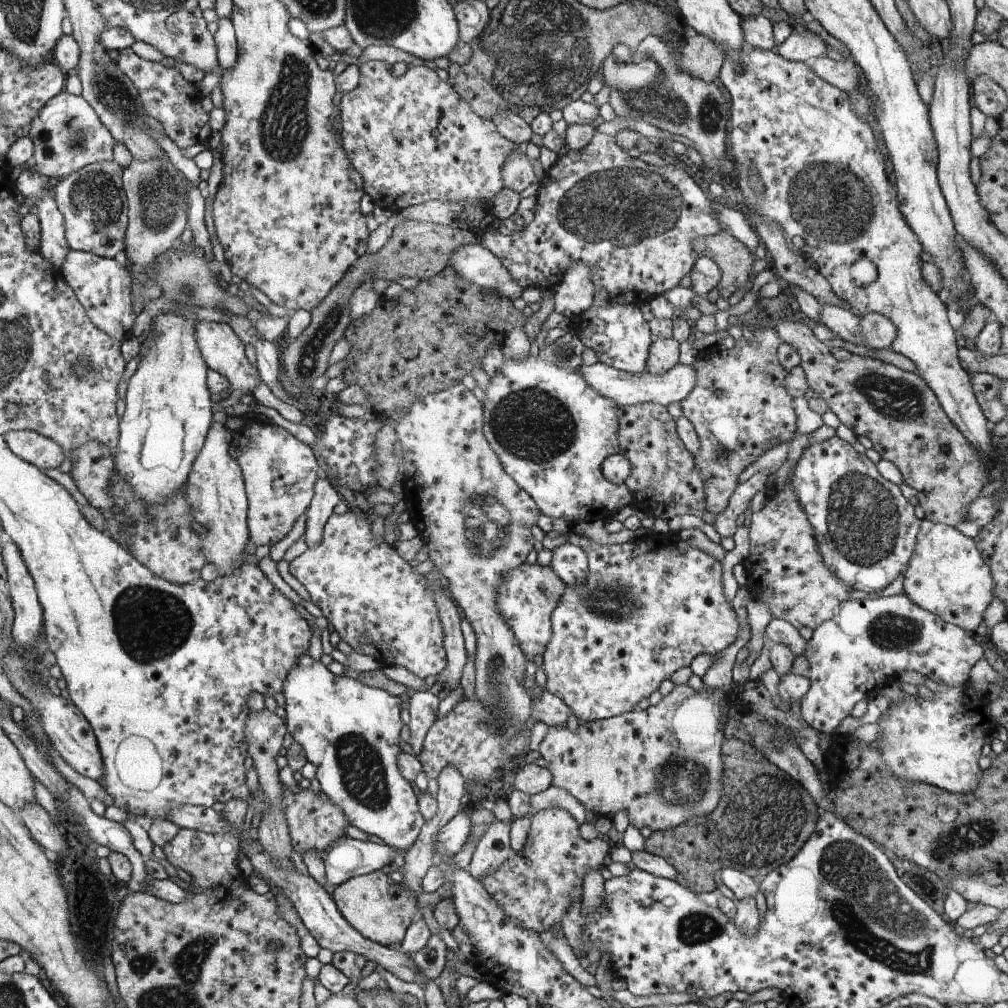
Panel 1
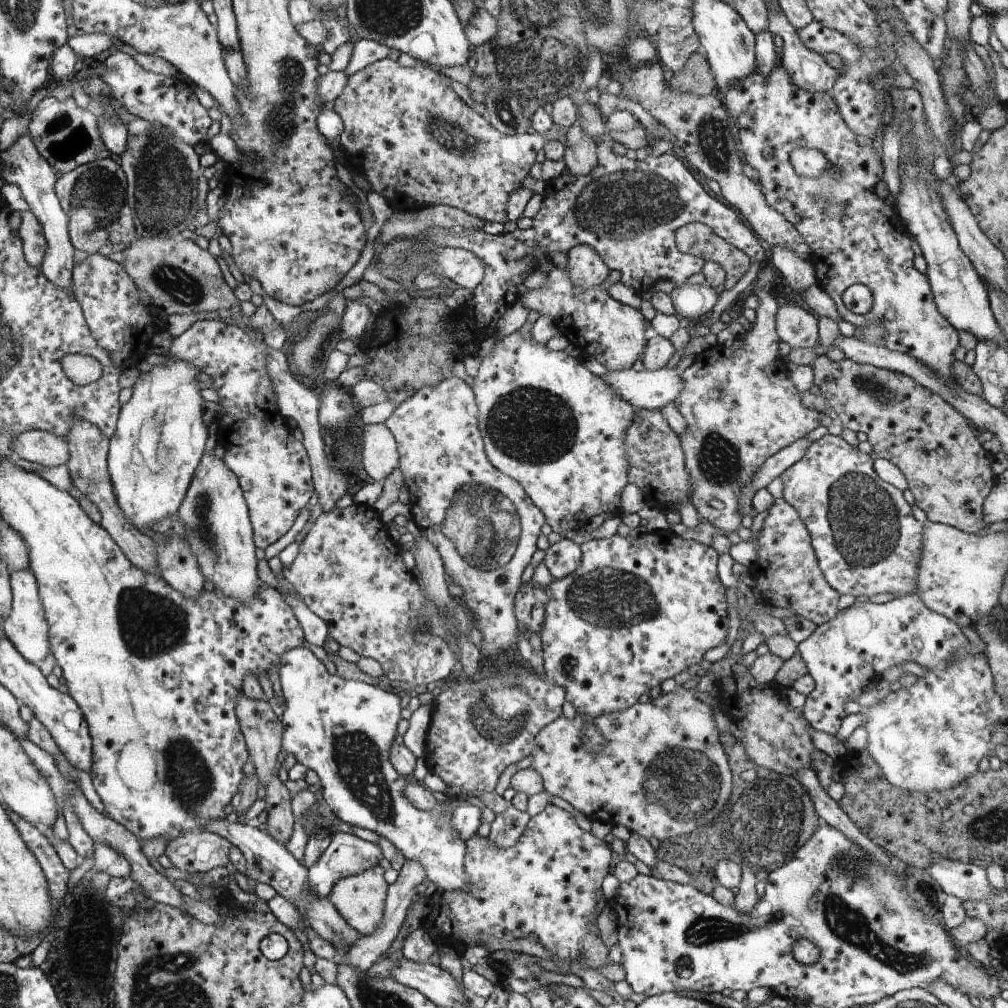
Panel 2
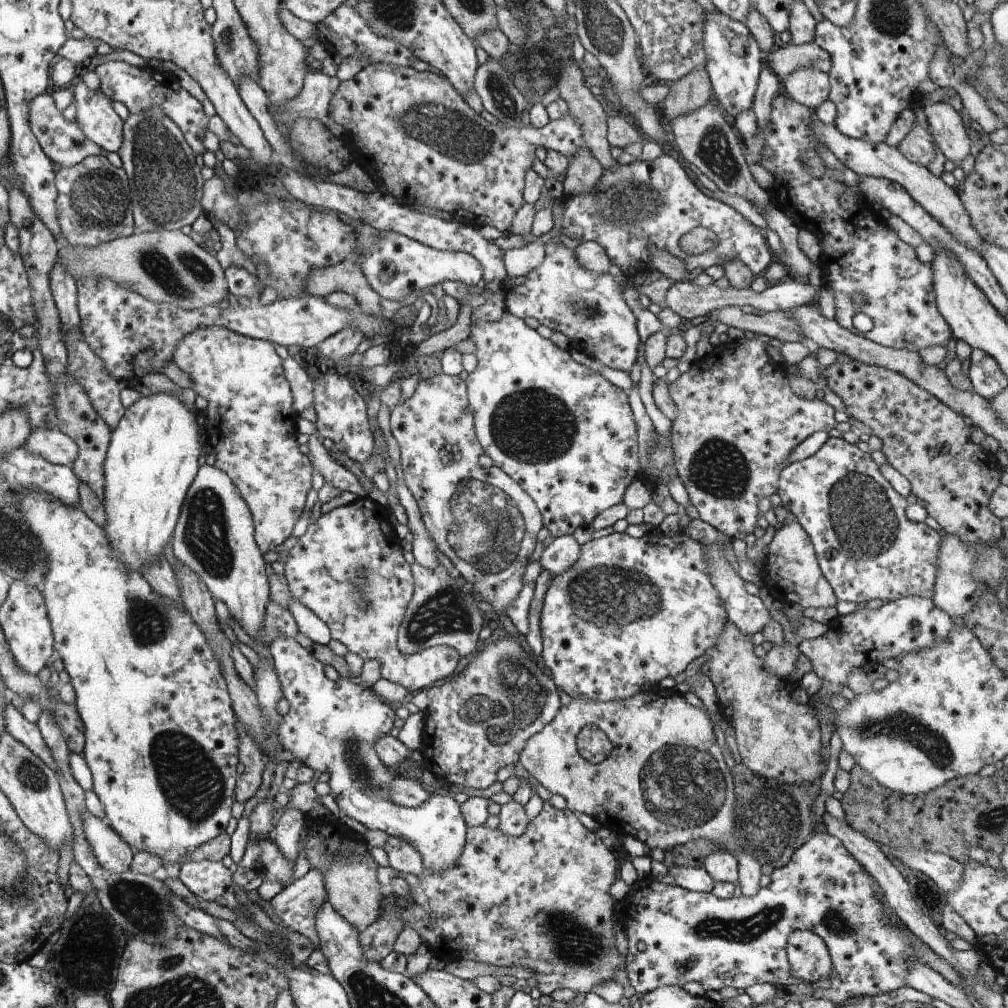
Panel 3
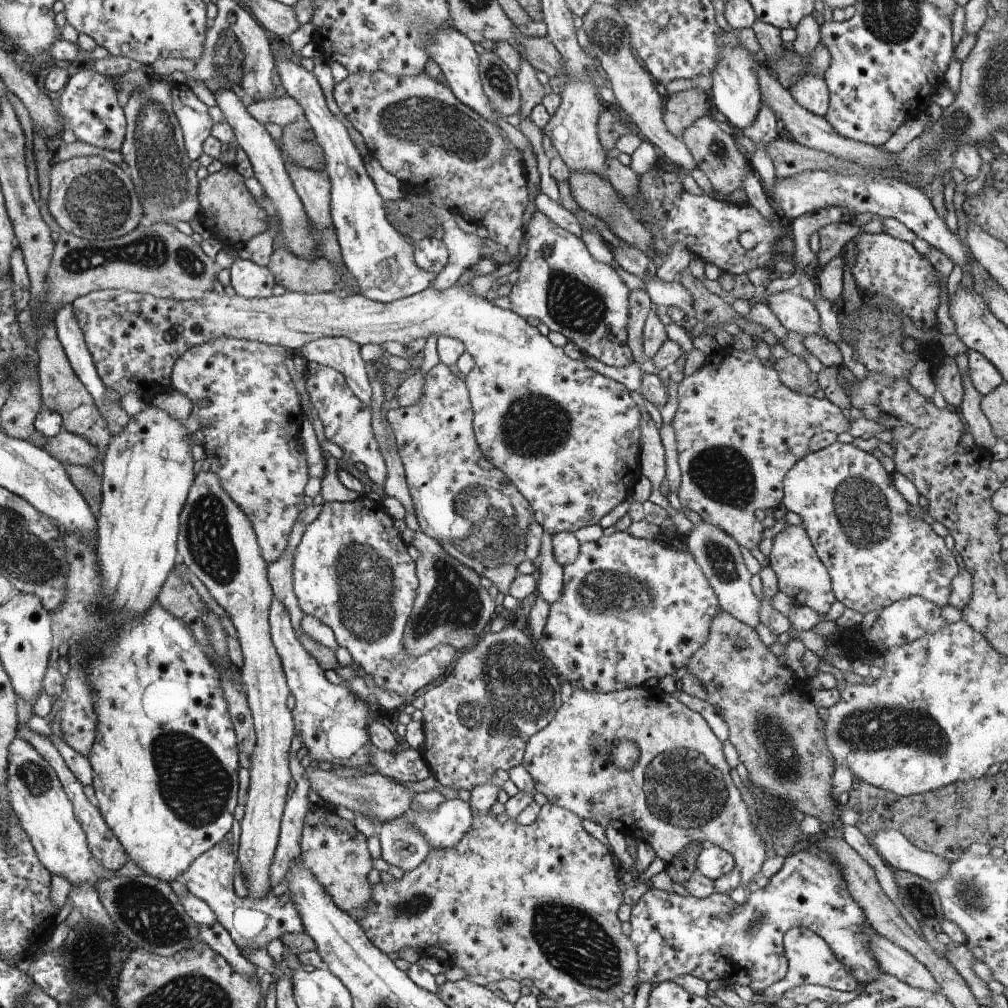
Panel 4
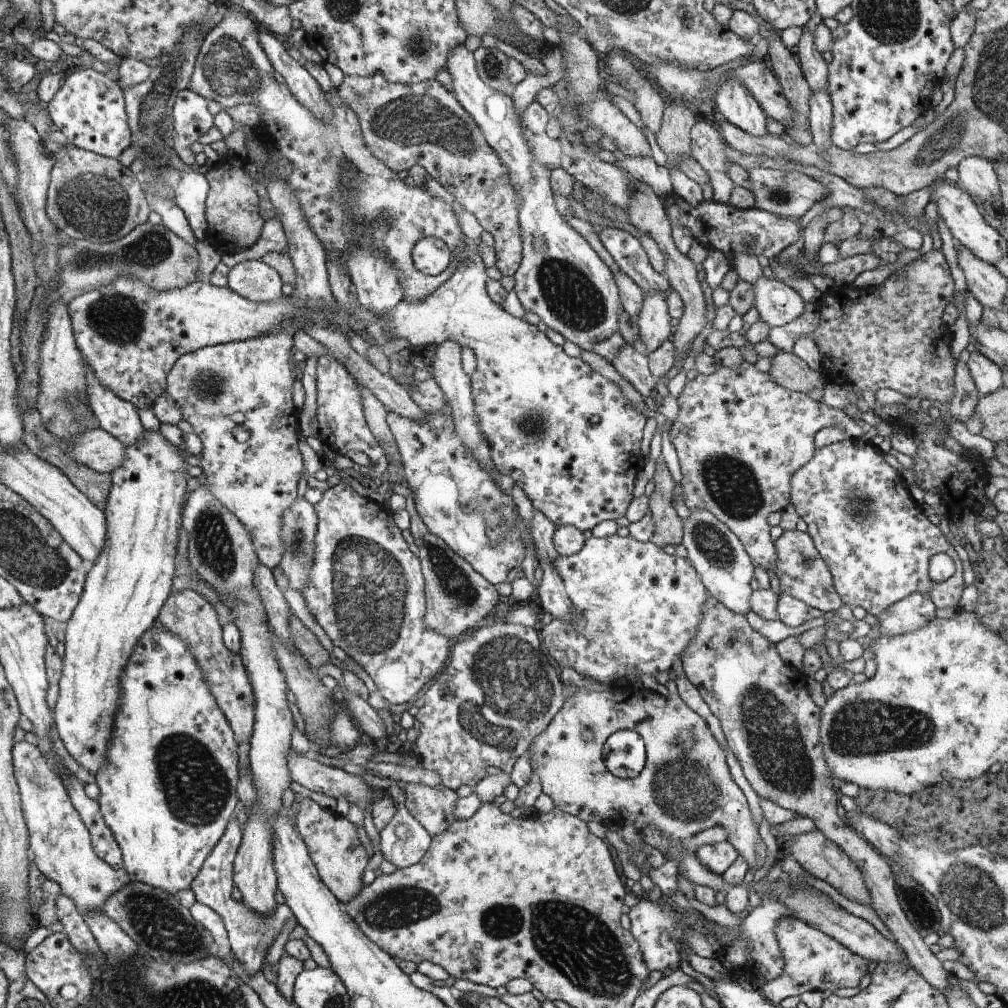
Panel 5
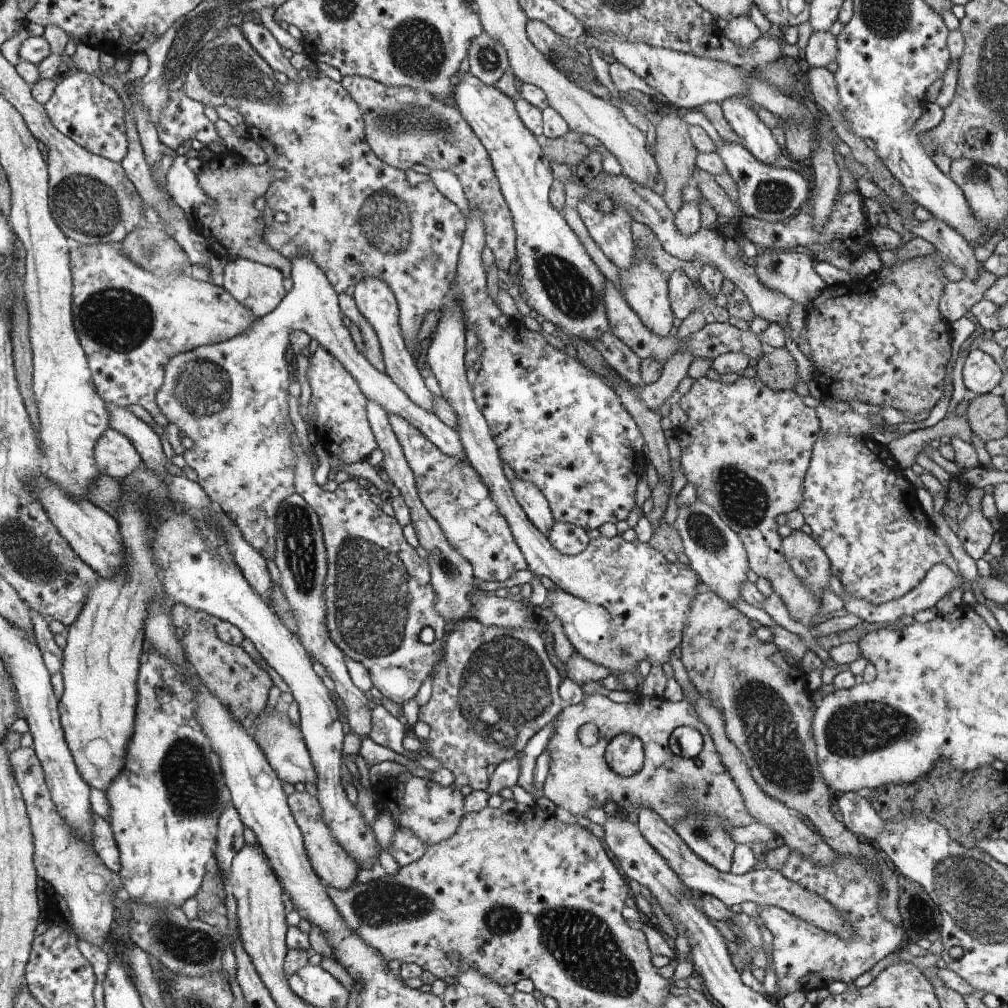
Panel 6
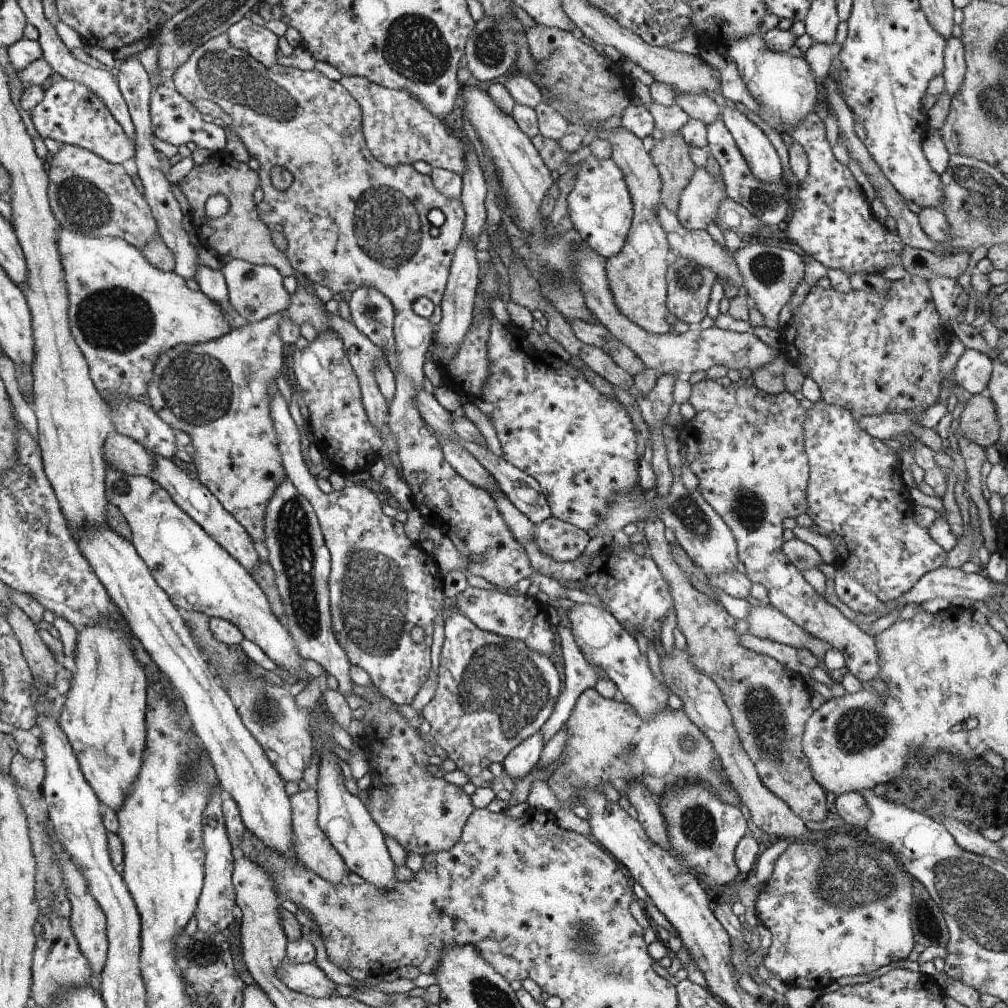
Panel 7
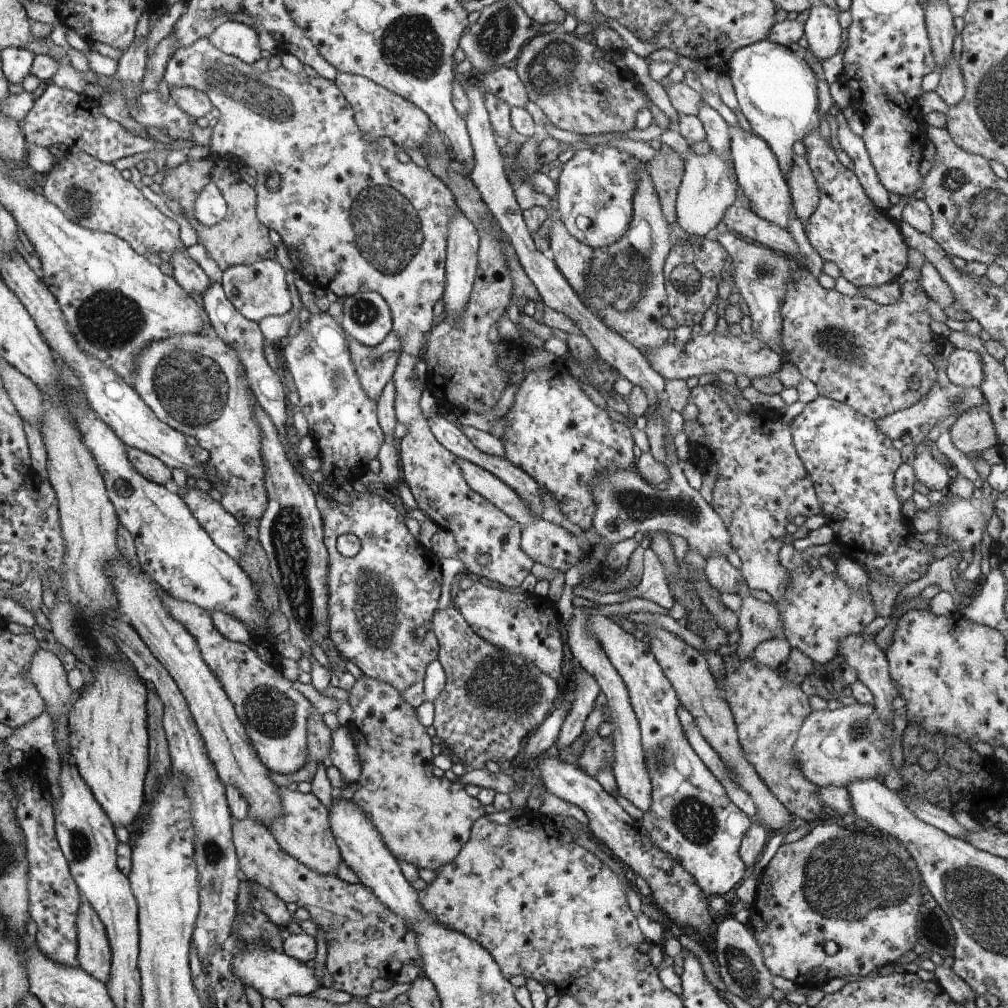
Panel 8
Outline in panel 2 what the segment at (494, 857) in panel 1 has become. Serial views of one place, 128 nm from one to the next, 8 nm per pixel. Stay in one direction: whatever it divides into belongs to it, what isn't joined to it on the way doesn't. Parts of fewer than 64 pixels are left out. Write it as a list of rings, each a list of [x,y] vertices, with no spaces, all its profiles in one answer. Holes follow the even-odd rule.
[[[509,803],[508,808],[491,822],[488,840],[492,840],[492,844],[498,848],[512,846],[524,834],[530,817],[527,811],[522,812]]]

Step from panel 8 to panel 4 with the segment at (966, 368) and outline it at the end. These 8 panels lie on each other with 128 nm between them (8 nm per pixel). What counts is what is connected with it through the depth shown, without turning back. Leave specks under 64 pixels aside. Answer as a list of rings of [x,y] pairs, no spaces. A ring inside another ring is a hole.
[[[968,351],[969,376],[976,391],[984,396],[1005,383],[1000,372],[982,354]]]

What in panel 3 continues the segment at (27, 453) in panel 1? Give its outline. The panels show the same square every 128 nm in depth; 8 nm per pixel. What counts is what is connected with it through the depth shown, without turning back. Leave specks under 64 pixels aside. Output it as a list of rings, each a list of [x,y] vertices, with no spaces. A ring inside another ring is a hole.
[[[58,428],[34,429],[23,446],[56,465],[71,468],[79,458],[79,445]]]

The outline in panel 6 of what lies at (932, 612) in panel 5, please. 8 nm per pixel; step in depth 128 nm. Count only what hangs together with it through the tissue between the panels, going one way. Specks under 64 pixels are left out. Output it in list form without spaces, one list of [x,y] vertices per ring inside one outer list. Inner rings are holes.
[[[938,563],[932,570],[928,570],[926,576],[916,588],[913,588],[909,593],[906,593],[899,599],[894,599],[881,605],[873,605],[867,600],[852,597],[845,590],[846,603],[844,610],[846,610],[848,613],[856,614],[856,616],[859,616],[866,622],[894,625],[894,622],[898,622],[898,620],[900,620],[900,618],[902,618],[904,615],[914,616],[914,614],[916,614],[916,612],[920,612],[920,610],[926,610],[926,608],[934,607],[940,598],[946,596],[946,594],[948,594],[952,588],[960,584],[964,586],[964,591],[967,589],[972,590],[971,583],[960,576],[958,572],[954,572],[954,569],[951,568],[949,563]]]

